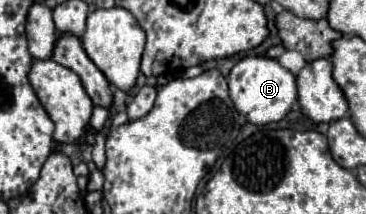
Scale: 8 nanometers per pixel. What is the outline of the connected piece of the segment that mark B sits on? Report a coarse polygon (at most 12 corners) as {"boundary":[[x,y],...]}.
{"boundary":[[248,55],[228,73],[236,111],[254,125],[284,119],[296,77]]}

